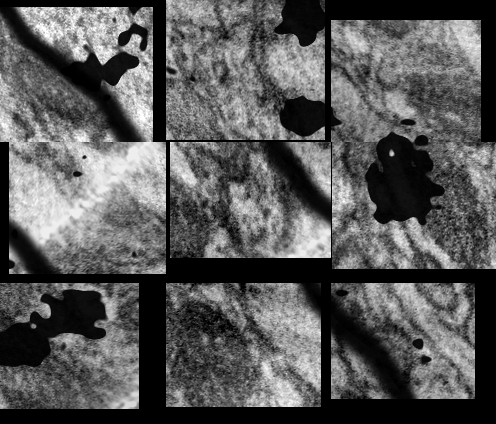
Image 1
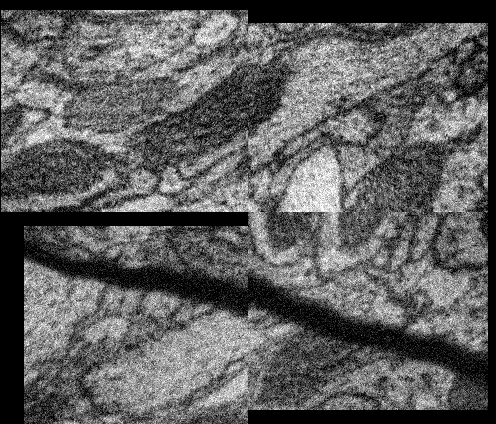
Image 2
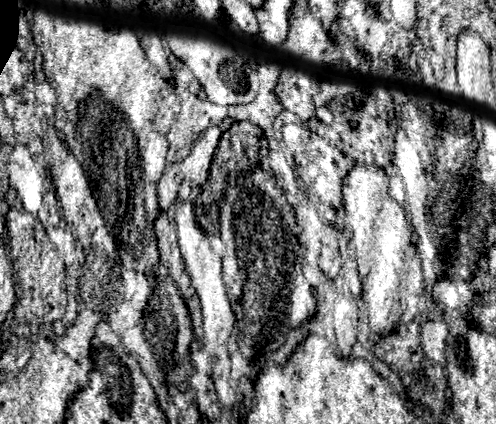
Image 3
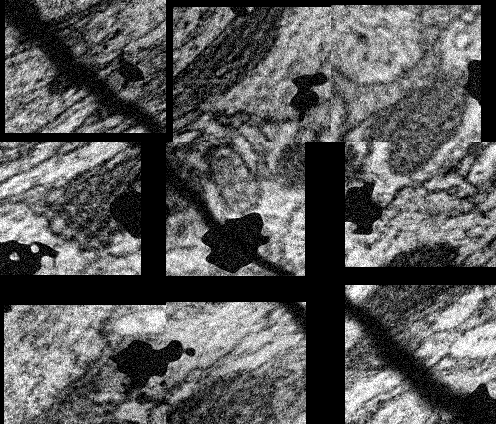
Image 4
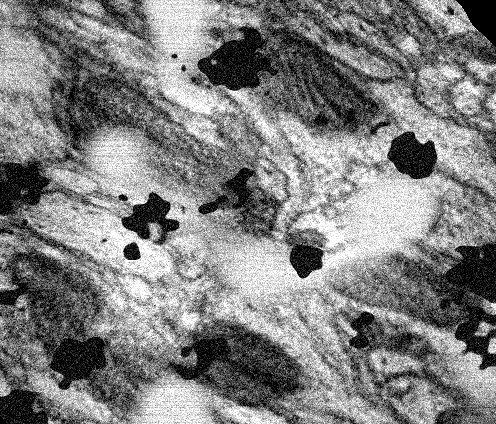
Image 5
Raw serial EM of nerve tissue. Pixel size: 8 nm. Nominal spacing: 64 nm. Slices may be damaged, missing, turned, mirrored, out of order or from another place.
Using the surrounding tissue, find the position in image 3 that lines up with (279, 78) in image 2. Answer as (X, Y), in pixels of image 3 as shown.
(73, 79)

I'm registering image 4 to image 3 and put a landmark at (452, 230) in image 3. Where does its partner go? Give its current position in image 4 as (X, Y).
(215, 406)

